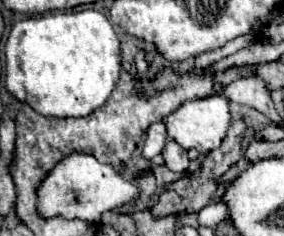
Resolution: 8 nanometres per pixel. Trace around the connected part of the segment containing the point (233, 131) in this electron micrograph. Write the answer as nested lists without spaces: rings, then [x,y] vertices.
[[[235,119],[231,123],[229,133],[227,133],[227,137],[225,137],[225,141],[221,143],[219,149],[207,153],[203,157],[201,165],[193,173],[187,173],[179,181],[175,181],[175,183],[165,187],[165,191],[159,195],[159,201],[151,209],[153,217],[161,219],[161,217],[167,217],[167,215],[177,215],[179,217],[183,213],[199,213],[205,205],[209,205],[215,199],[215,191],[217,191],[221,175],[241,159],[241,137],[243,137],[243,131],[245,131],[245,123],[241,119]]]

